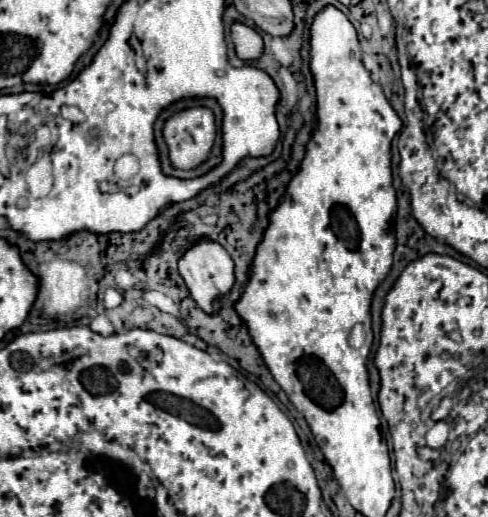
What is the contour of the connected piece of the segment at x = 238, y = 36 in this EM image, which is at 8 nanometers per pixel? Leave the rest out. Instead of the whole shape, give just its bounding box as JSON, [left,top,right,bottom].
[231,21,263,61]

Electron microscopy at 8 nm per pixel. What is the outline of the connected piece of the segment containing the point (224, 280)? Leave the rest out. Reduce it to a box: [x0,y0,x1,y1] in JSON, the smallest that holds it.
[179,237,233,313]

